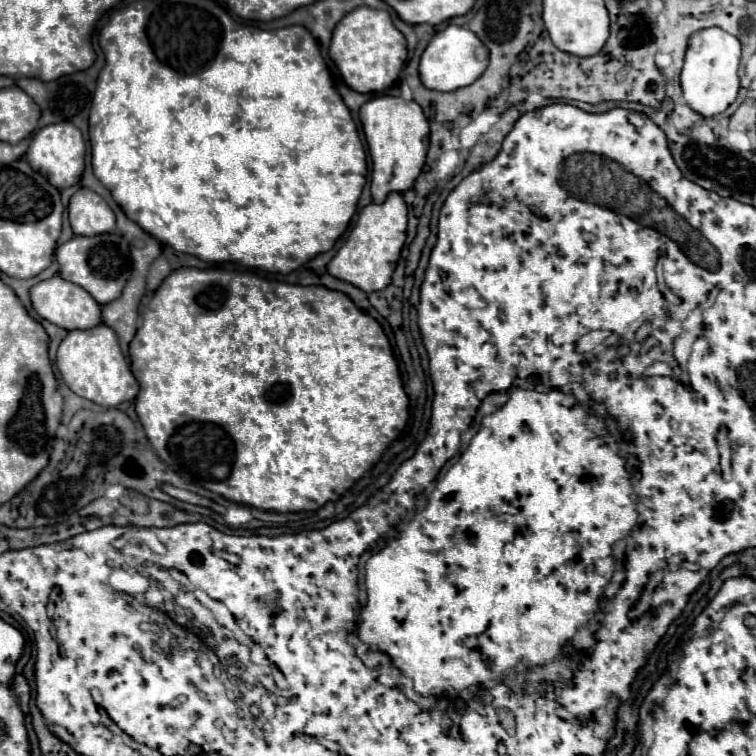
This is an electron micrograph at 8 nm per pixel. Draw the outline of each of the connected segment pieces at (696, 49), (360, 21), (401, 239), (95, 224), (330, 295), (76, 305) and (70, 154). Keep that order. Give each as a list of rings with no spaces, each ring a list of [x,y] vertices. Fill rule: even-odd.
[[[709,27],[691,35],[689,47],[685,53],[685,65],[681,71],[681,89],[687,105],[699,115],[717,115],[723,113],[739,93],[739,61],[741,61],[741,43],[731,33]]]
[[[357,7],[333,29],[329,57],[341,71],[343,81],[357,93],[379,93],[393,85],[407,61],[405,37],[395,29],[387,11]]]
[[[389,193],[387,201],[381,205],[369,203],[357,215],[357,221],[345,241],[345,245],[337,251],[337,255],[329,261],[329,275],[347,281],[365,293],[385,289],[391,283],[391,275],[395,271],[401,247],[405,243],[407,231],[407,205],[399,193]]]
[[[81,187],[69,201],[69,221],[75,235],[109,233],[115,229],[115,213],[91,189]]]
[[[218,267],[177,269],[165,277],[159,289],[153,292],[151,301],[141,315],[141,325],[129,343],[129,357],[131,369],[141,385],[141,391],[135,399],[135,411],[159,459],[185,481],[199,483],[201,487],[219,493],[229,501],[263,511],[315,511],[327,501],[337,501],[349,487],[353,487],[357,479],[363,477],[365,471],[377,463],[381,453],[399,437],[409,417],[409,397],[403,391],[399,367],[381,325],[377,319],[357,309],[345,293],[329,291],[325,287],[267,281],[251,272],[239,273]]]
[[[59,275],[33,285],[29,295],[31,295],[33,309],[37,311],[39,317],[43,317],[43,319],[51,321],[53,325],[63,327],[67,331],[71,331],[71,329],[91,329],[91,327],[101,323],[101,305],[83,287],[69,283],[69,281],[61,279]]]
[[[69,121],[43,127],[31,139],[31,145],[25,153],[25,161],[31,165],[31,169],[43,173],[43,177],[47,177],[47,181],[51,181],[51,185],[55,185],[57,189],[67,189],[79,183],[79,177],[85,169],[85,143],[81,131]]]

